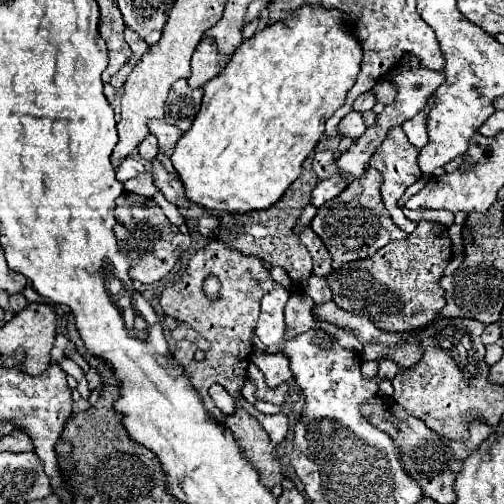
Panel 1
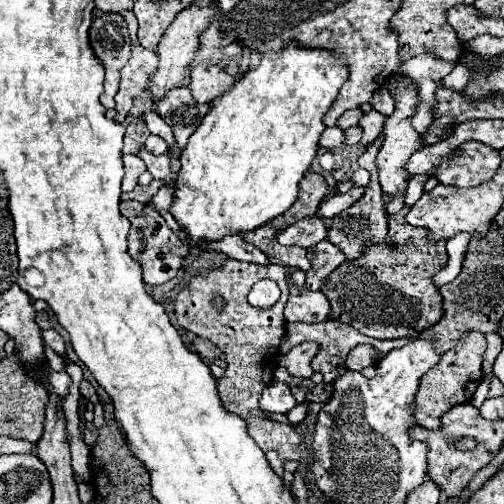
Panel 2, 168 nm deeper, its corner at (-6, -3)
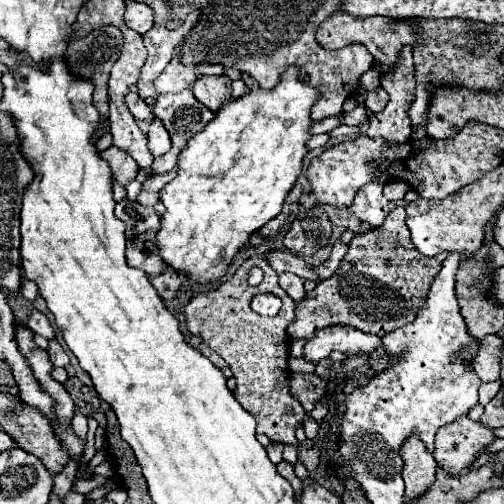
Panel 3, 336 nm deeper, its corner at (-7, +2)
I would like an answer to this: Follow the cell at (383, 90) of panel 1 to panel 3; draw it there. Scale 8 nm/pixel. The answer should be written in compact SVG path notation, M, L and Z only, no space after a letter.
M383 87L367 91L367 95L365 95L365 107L373 113L379 113L387 105L387 101L389 101L389 93Z

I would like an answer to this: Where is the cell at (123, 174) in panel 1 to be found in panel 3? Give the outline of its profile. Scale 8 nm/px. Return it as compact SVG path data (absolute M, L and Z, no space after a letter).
M109 147L109 149L105 149L101 155L109 161L109 165L111 165L111 169L113 169L113 175L115 175L115 181L117 181L119 185L125 187L129 181L133 181L133 179L137 177L139 165L135 163L135 159L133 159L129 153L123 153L123 149L119 149L119 147Z

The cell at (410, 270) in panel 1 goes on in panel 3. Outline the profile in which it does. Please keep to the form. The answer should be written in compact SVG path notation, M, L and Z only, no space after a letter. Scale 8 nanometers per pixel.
M395 207L379 229L357 235L333 277L319 281L319 285L307 293L307 301L295 307L295 319L287 329L289 337L307 341L319 329L333 325L349 325L385 337L387 333L415 321L421 305L427 301L431 281L439 273L447 255L447 251L435 257L419 253L411 243L405 209Z

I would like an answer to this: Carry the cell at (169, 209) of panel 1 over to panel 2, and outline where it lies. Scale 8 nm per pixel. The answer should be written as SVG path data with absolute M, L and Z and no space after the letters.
M162 186L154 196L152 196L152 204L156 204L158 208L164 208L168 210L170 202L172 202L172 186Z

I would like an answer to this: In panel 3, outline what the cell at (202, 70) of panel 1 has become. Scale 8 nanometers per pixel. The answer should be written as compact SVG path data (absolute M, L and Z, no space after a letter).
M203 75L193 83L193 95L213 113L231 97L231 79L227 75Z

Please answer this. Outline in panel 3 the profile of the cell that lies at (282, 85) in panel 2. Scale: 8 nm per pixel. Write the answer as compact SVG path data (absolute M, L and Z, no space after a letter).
M295 65L285 67L283 77L273 89L253 87L239 99L229 99L215 119L195 133L177 161L177 177L161 189L161 201L167 207L161 217L161 229L157 233L157 245L163 261L173 269L187 273L199 283L209 283L223 277L227 265L235 253L247 243L249 235L259 231L283 209L285 197L297 183L307 155L307 141L311 137L311 107L319 99L319 89L311 87L299 77Z

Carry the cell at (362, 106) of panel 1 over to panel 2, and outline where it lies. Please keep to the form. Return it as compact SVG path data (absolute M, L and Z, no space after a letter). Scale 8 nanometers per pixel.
M354 108L354 110L346 110L346 114L342 114L342 118L338 118L336 126L342 128L342 130L346 130L346 128L350 128L350 126L356 126L358 120L360 120L360 116L362 116L362 112L360 112L358 108Z

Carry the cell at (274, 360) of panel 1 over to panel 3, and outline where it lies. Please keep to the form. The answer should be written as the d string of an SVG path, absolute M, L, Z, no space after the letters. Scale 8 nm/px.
M335 325L331 329L321 329L319 333L315 333L313 339L309 339L305 343L303 359L317 363L317 361L329 357L331 351L341 351L347 357L371 355L379 345L381 345L381 339L371 333Z

